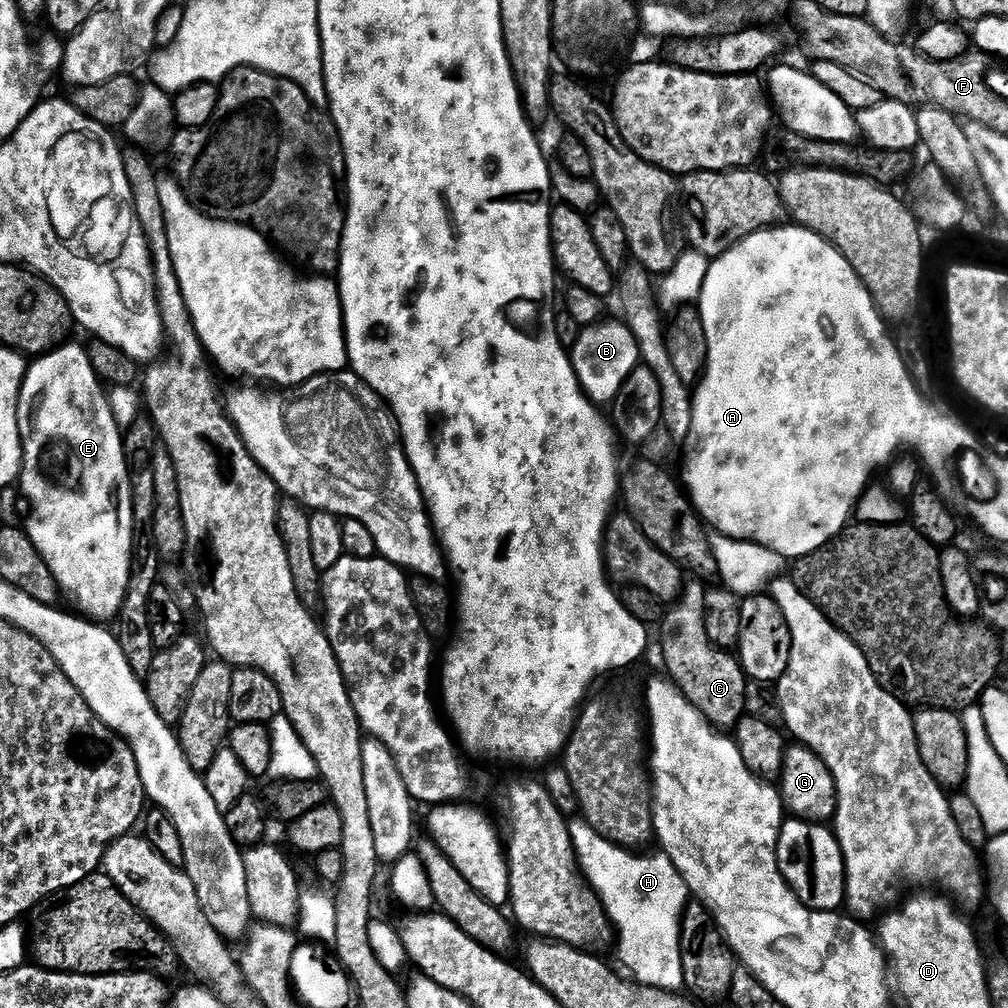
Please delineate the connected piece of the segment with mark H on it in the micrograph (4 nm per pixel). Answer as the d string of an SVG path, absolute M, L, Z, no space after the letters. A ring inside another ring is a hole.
M583 818L573 819L568 829L582 876L603 905L614 932L616 928L620 960L628 967L627 975L648 988L679 993L684 988L680 920L690 893L674 862L660 850L653 856L639 856L639 851L622 848L602 838Z

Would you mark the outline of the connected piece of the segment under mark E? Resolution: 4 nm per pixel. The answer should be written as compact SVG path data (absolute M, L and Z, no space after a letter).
M65 342L58 348L44 353L43 356L33 359L27 365L24 373L24 385L20 388L20 401L18 402L18 430L20 438L24 441L24 461L20 467L20 478L18 481L19 491L22 496L32 503L32 517L26 523L28 537L34 542L38 554L50 566L54 578L60 584L65 593L68 592L76 599L76 604L85 617L96 622L108 622L106 620L119 617L120 607L126 598L126 586L130 582L130 570L132 569L132 531L134 522L134 510L132 509L132 475L128 472L128 463L124 453L124 436L118 426L118 422L112 413L112 402L105 385L96 375L89 356L89 349L83 344L72 344Z

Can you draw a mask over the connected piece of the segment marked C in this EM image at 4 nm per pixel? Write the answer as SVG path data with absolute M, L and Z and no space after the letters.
M692 578L685 583L678 599L665 611L663 621L659 625L660 652L664 655L664 668L669 672L665 673L680 692L717 728L732 730L746 714L747 708L744 707L748 704L750 681L745 676L744 667L741 666L739 659L731 651L719 648L710 640L710 634L706 634L705 591L706 584L703 579Z

